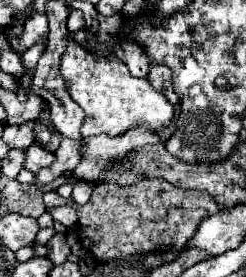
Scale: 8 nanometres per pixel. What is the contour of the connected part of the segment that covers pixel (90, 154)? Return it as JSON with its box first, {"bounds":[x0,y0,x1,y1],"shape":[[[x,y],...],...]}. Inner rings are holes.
{"bounds":[71,126,159,182],"shape":[[[137,126],[131,132],[125,132],[117,138],[109,138],[109,136],[83,138],[81,162],[71,172],[71,176],[77,180],[93,182],[99,178],[101,170],[105,168],[105,164],[111,158],[125,156],[135,146],[145,146],[145,144],[153,144],[153,142],[159,142],[159,134],[145,130],[145,126]]]}

